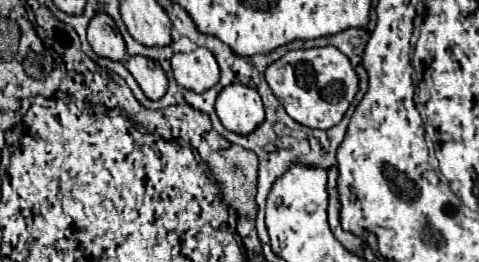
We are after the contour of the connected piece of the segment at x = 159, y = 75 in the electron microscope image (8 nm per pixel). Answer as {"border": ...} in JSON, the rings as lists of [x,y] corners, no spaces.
{"border":[[[128,57],[124,65],[128,65],[128,71],[134,75],[136,83],[148,99],[158,101],[164,97],[168,89],[168,79],[160,65],[156,65],[156,61],[148,61],[146,57]]]}

